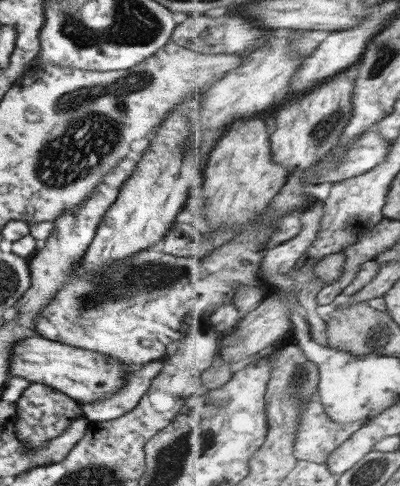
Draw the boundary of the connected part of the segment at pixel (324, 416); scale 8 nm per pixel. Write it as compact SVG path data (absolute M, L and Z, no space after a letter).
M321 394L311 397L305 405L295 443L295 454L300 460L327 464L333 453L346 444L364 422L343 424L327 412Z

